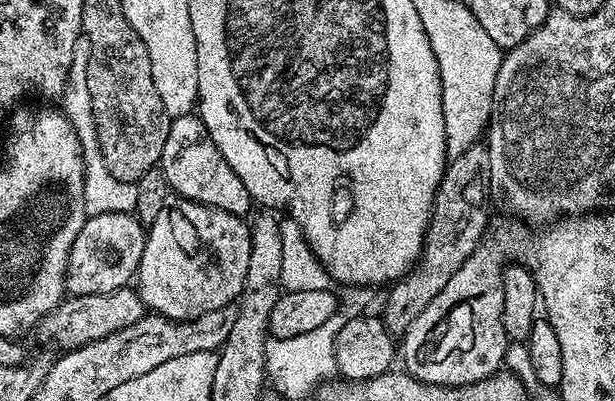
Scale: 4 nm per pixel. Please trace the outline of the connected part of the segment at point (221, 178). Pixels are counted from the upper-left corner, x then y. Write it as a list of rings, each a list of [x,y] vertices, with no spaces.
[[[200,116],[175,117],[170,120],[167,131],[167,143],[163,143],[163,155],[159,167],[167,179],[170,190],[178,197],[186,197],[188,201],[197,201],[201,205],[210,205],[216,209],[227,211],[231,215],[244,218],[255,202],[249,196],[247,187],[243,187],[243,179],[231,171],[227,159],[215,147],[210,139],[207,127]]]

